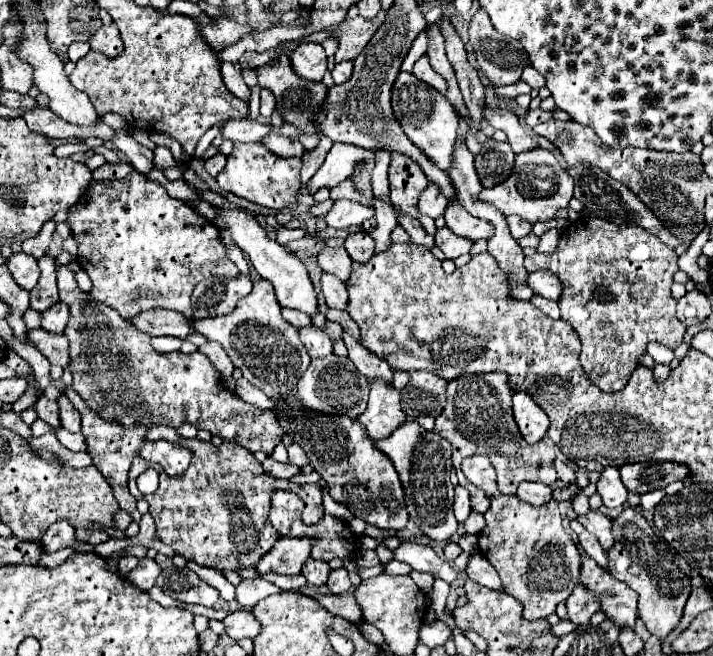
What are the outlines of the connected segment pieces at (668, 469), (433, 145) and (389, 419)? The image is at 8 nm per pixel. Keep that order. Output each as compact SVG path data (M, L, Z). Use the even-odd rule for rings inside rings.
M645 461L645 463L627 463L621 467L621 481L629 491L639 495L653 489L665 489L673 481L683 481L687 469L677 463L665 461Z
M399 71L395 83L393 83L393 113L397 121L401 123L405 135L441 169L449 171L451 165L451 151L457 139L457 119L453 113L451 103L445 95L435 91L431 85L419 81L411 71Z
M371 379L371 393L367 409L359 415L359 421L367 427L367 433L373 441L389 437L401 421L405 421L405 413L401 407L399 391L381 379Z

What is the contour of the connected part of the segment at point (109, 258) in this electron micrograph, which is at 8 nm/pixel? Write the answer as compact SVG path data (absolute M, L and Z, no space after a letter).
M133 171L125 179L93 181L85 209L69 211L69 225L79 245L79 265L91 277L91 297L117 309L121 317L133 317L137 311L165 307L191 317L193 287L211 275L235 277L237 267L225 255L219 229L207 219L199 217L189 205L167 195L163 185L145 179Z

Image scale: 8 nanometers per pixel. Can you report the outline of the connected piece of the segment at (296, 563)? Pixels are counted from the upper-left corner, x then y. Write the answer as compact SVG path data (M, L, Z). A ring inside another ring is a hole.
M283 535L277 539L277 545L261 557L255 565L257 573L281 573L281 575L299 575L303 563L311 557L315 541L313 537L289 537Z

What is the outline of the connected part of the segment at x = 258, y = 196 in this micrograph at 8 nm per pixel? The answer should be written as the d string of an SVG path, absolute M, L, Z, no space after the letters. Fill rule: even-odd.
M235 143L233 153L227 157L225 169L217 175L217 183L225 191L231 191L251 203L277 211L297 199L297 193L301 189L299 171L301 159L297 157L295 159L277 157L273 153L267 153L267 149L261 143Z

